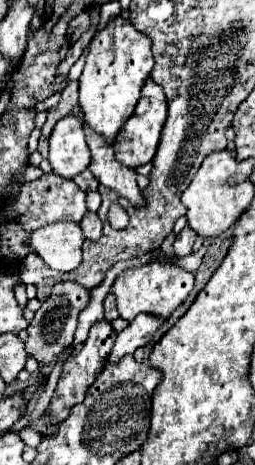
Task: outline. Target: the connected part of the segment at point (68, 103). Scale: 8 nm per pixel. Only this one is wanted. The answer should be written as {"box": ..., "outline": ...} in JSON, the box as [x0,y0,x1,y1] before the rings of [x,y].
{"box":[48,81,78,121],"outline":[[[70,81],[68,85],[66,85],[66,89],[62,91],[62,99],[60,99],[60,103],[50,111],[50,117],[54,115],[54,119],[48,119],[48,121],[58,121],[60,117],[62,117],[62,113],[60,113],[60,109],[74,109],[78,105],[78,81]]]}

